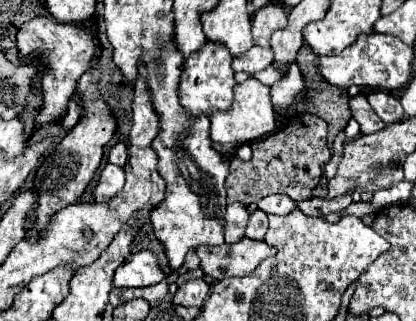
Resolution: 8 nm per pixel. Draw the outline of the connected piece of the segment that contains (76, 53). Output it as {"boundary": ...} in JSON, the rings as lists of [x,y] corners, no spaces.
{"boundary":[[[37,16],[31,22],[23,24],[17,32],[17,48],[19,58],[39,58],[43,66],[49,70],[41,78],[41,92],[43,92],[43,104],[35,118],[35,128],[41,128],[47,122],[57,122],[65,116],[67,104],[71,96],[75,94],[77,80],[87,68],[91,66],[91,60],[95,58],[97,42],[91,38],[91,34],[75,24],[61,24],[49,16]]]}

